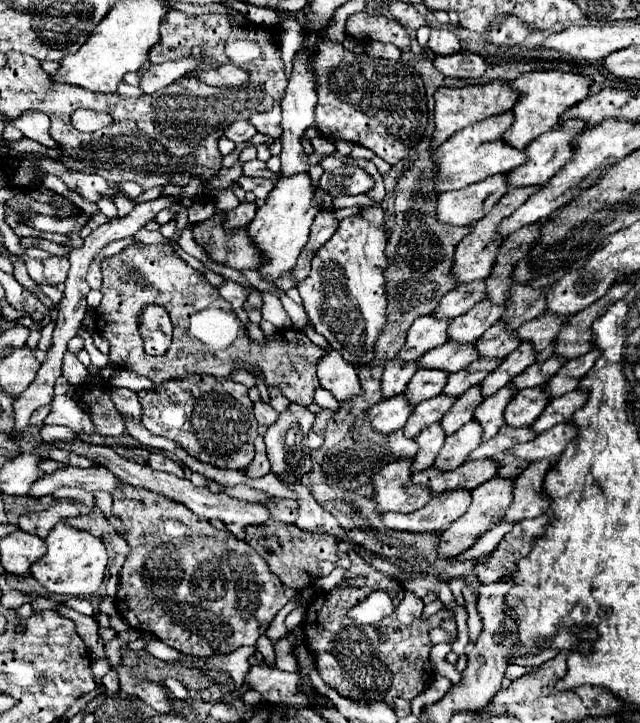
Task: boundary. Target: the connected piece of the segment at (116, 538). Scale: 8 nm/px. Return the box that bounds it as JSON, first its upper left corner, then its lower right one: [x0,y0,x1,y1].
[99,530,129,554]

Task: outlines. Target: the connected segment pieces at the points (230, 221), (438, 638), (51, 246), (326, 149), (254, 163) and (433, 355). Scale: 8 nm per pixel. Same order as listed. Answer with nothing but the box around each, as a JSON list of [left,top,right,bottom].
[[225,202,257,232],[429,628,457,645],[36,239,69,258],[309,136,335,158],[243,159,273,178],[421,342,479,374]]

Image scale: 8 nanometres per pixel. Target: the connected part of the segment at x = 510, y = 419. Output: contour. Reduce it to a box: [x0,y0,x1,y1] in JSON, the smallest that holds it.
[505,386,551,428]

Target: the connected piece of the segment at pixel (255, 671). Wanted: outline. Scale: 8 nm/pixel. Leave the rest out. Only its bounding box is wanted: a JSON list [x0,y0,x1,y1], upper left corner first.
[245,666,309,706]

